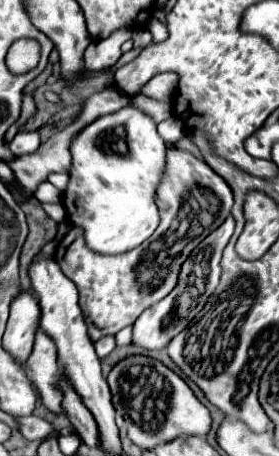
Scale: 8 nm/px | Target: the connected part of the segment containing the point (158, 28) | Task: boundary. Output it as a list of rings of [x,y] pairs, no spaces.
[[[154,17],[149,19],[146,27],[151,32],[154,43],[162,42],[168,37],[168,31],[165,24],[157,21]]]

